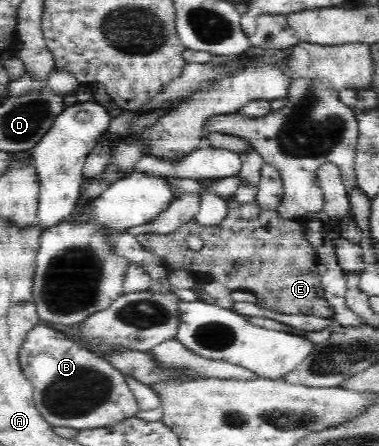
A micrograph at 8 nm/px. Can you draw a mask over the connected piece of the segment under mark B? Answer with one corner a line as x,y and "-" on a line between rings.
39,324
30,331
19,351
19,358
25,376
34,384
34,402
38,410
48,423
56,427
72,427
77,430
114,427
136,418
142,411
141,401
134,395
127,377
119,369
48,327

